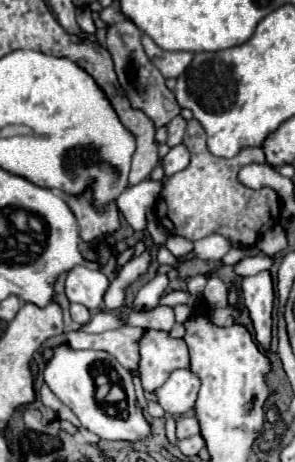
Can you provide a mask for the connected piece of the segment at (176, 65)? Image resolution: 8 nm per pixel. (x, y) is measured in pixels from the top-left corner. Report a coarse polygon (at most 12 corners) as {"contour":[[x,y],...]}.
{"contour":[[149,36],[143,48],[165,78],[177,78],[193,60],[193,52],[161,50]]}

